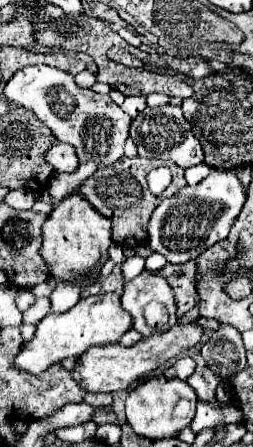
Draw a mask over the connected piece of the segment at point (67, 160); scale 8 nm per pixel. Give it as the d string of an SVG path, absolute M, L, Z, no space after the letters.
M58 142L54 144L48 154L48 164L56 170L56 172L74 172L78 168L78 156L74 152L72 146L64 144L64 142Z

